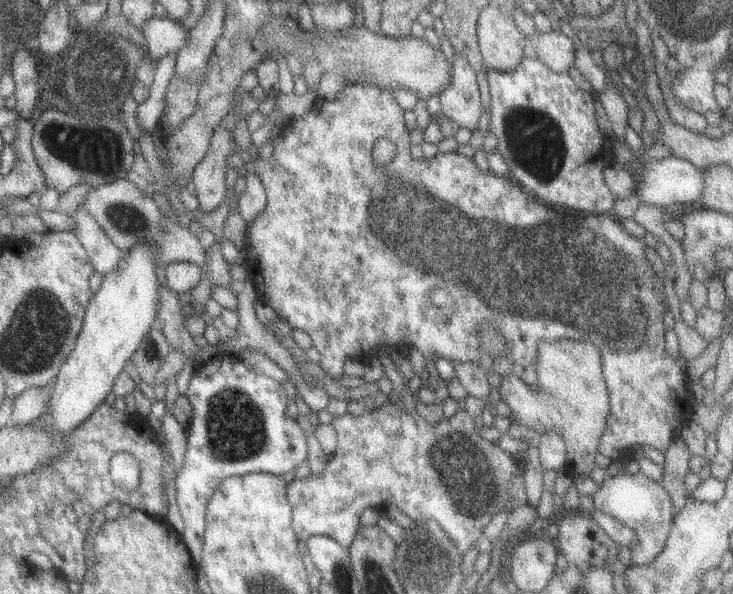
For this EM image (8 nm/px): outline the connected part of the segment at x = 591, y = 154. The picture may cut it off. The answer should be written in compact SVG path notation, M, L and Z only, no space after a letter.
M523 57L513 70L507 72L487 69L486 80L489 86L489 130L495 136L497 146L494 150L504 158L509 178L548 207L563 206L591 215L610 214L616 198L604 183L603 168L585 168L597 158L603 146L593 109L593 94L580 90L567 73L555 73L536 58Z

